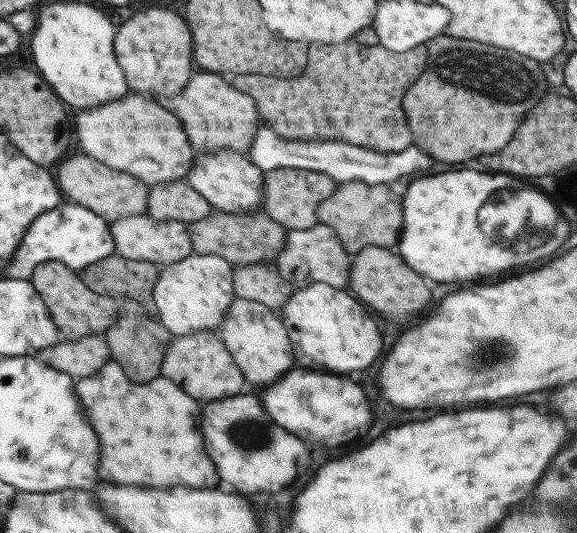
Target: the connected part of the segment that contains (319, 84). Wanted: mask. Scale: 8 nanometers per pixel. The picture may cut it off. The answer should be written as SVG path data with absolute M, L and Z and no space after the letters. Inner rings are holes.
M347 40L333 46L313 42L309 46L309 64L305 72L299 78L281 80L279 84L287 84L287 92L293 94L287 94L285 100L299 102L297 106L291 104L291 110L265 110L265 76L261 74L237 76L231 86L253 96L258 114L269 127L273 124L283 126L276 133L284 138L307 136L307 140L343 140L371 148L375 152L401 152L403 148L413 144L413 136L407 128L407 118L401 108L401 100L409 86L415 84L417 78L423 74L427 54L427 47L423 43L401 54L385 50L385 54L379 54L381 62L377 62L379 76L383 78L375 78L375 46L363 46L355 40ZM307 114L311 118L305 124L313 126L313 134L303 134L301 130L297 130L301 128L303 116Z

